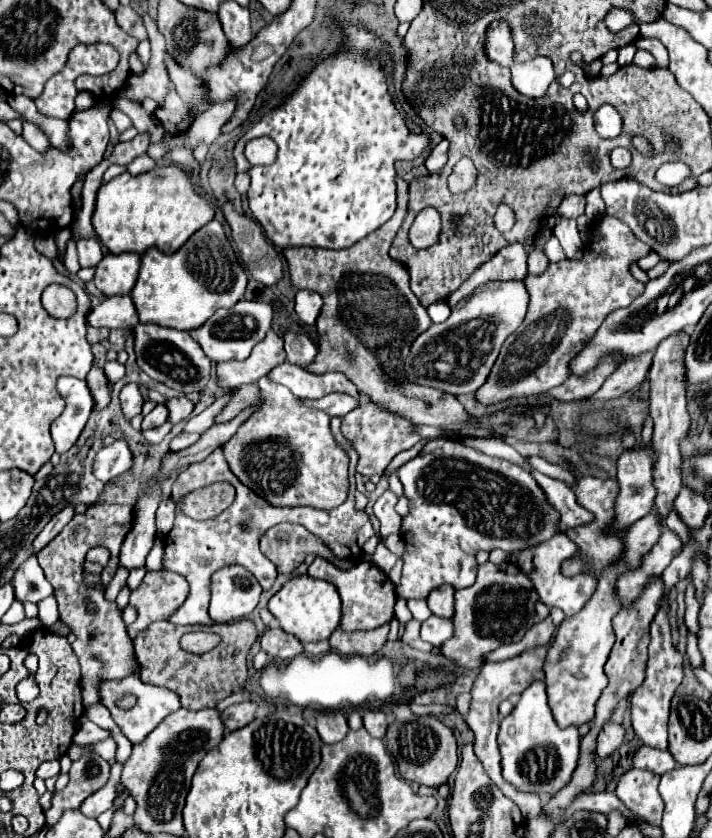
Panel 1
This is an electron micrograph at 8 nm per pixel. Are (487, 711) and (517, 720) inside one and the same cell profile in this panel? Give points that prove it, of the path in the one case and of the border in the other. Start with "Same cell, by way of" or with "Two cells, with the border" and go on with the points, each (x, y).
Two cells, with the border (501, 718), (497, 742), (501, 755), (503, 778), (509, 784), (513, 784), (518, 791), (543, 796)

